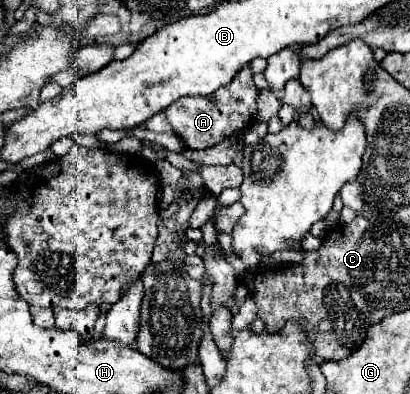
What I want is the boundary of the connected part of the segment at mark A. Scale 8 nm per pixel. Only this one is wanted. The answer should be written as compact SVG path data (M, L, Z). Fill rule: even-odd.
M243 67L243 71L239 71L239 75L235 75L227 87L221 87L219 91L203 97L177 99L171 103L171 107L167 107L165 115L171 129L185 141L189 149L209 149L247 129L255 121L257 95L259 89L253 83L253 73L249 67Z

